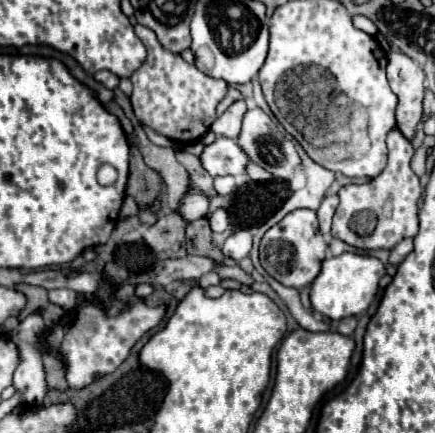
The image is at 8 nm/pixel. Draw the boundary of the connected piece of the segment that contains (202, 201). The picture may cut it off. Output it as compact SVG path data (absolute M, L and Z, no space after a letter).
M189 187L189 191L183 195L181 199L181 207L179 207L179 213L183 217L185 223L191 223L191 221L197 221L197 219L203 219L209 211L209 197L193 187Z

